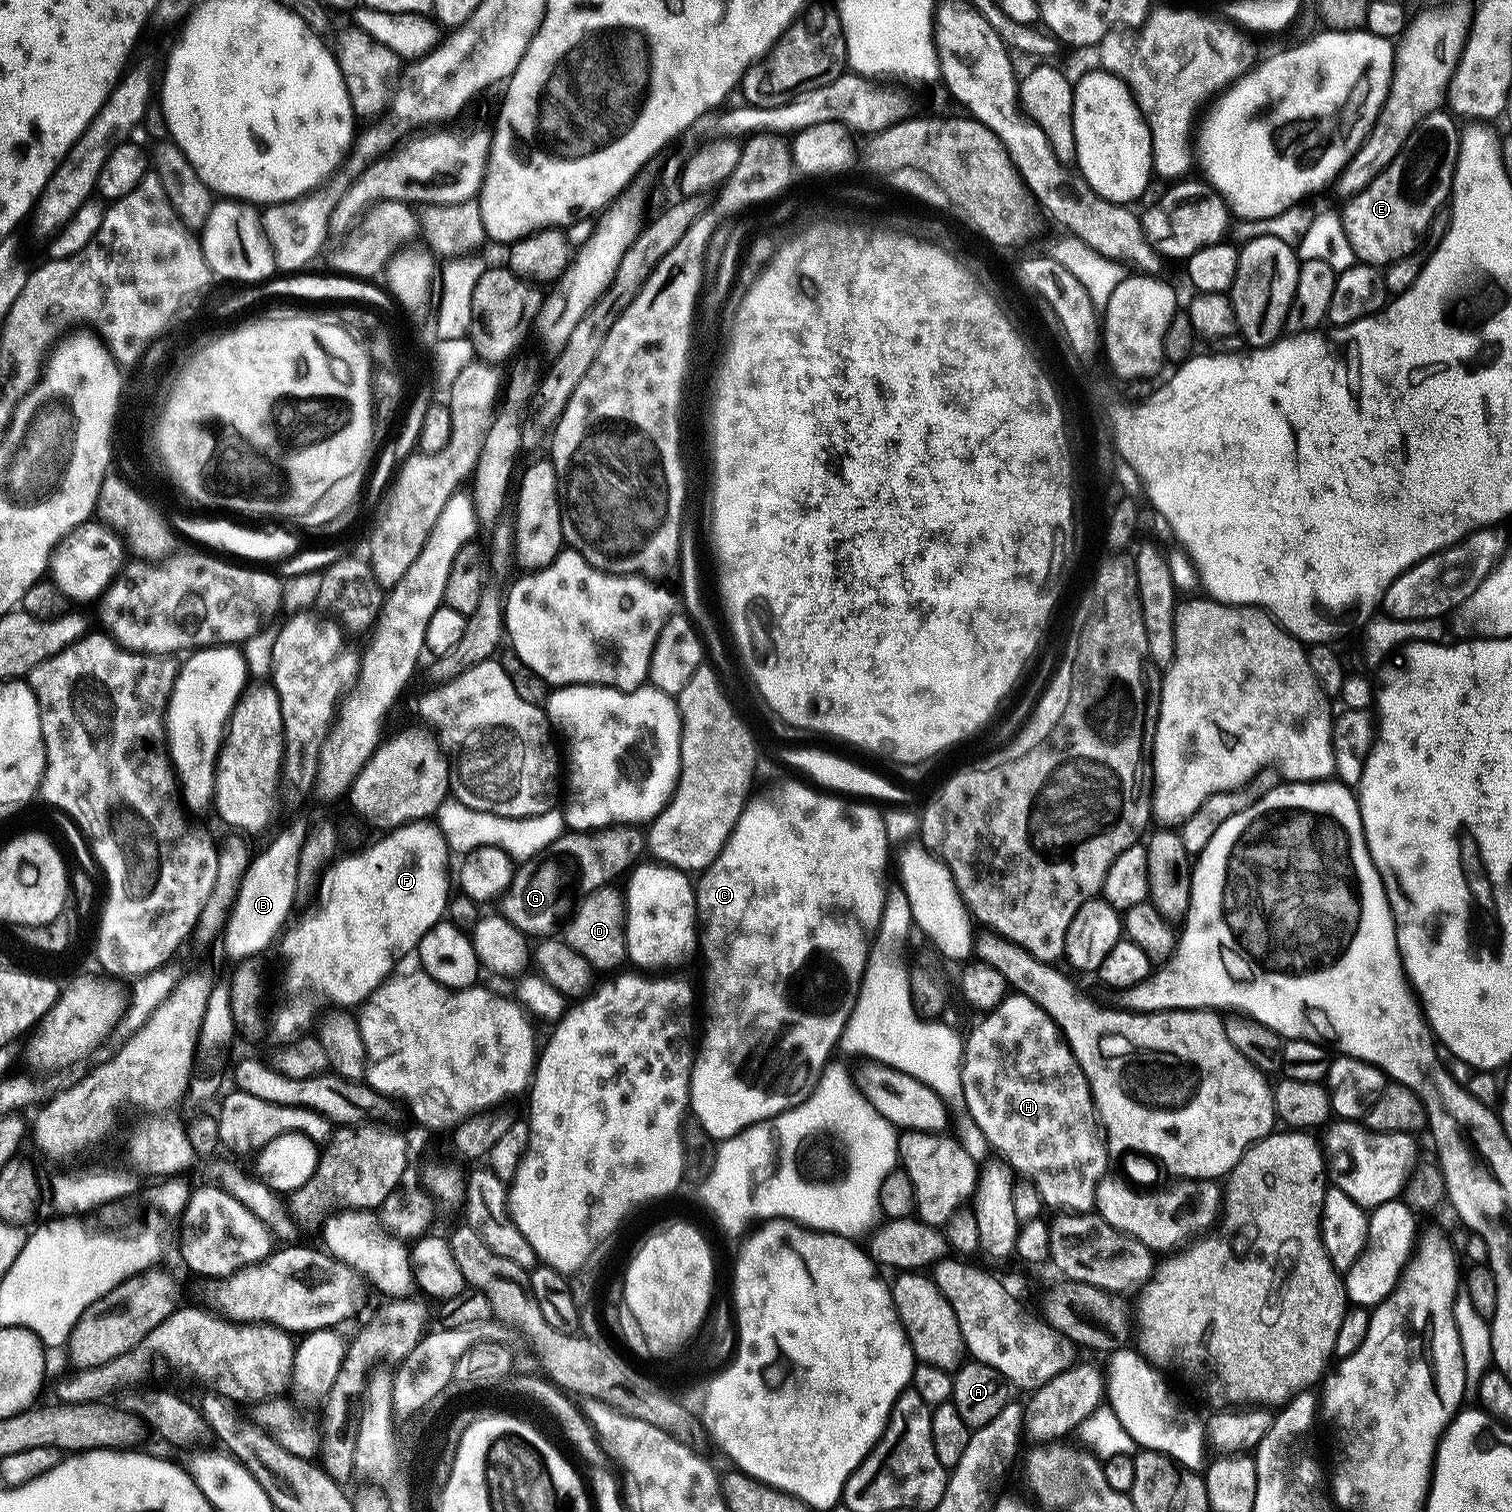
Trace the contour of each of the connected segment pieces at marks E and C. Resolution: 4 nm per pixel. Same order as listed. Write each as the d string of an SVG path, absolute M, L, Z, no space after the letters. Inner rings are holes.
M1447 111L1431 112L1422 118L1416 129L1406 138L1394 159L1378 173L1367 186L1347 201L1342 209L1346 238L1353 247L1353 254L1361 264L1387 266L1395 260L1413 255L1420 244L1420 235L1432 224L1432 218L1440 207L1445 207L1452 191L1452 179L1456 159L1460 153L1461 129L1452 122Z
M780 784L765 800L749 799L744 805L744 813L738 818L730 838L724 844L724 849L717 854L712 865L699 873L694 884L699 928L698 948L701 953L704 951L704 1037L701 1040L699 1037L694 1052L688 1095L691 1115L696 1115L695 1123L703 1127L705 1133L716 1142L729 1140L750 1126L789 1112L816 1089L824 1067L830 1063L831 1056L828 1055L831 1054L832 1047L841 1043L844 1027L848 1024L860 993L872 938L880 928L886 891L884 871L888 868L890 848L883 815L879 811L876 813L871 808L871 803L853 802L812 788L807 788L804 784Z

